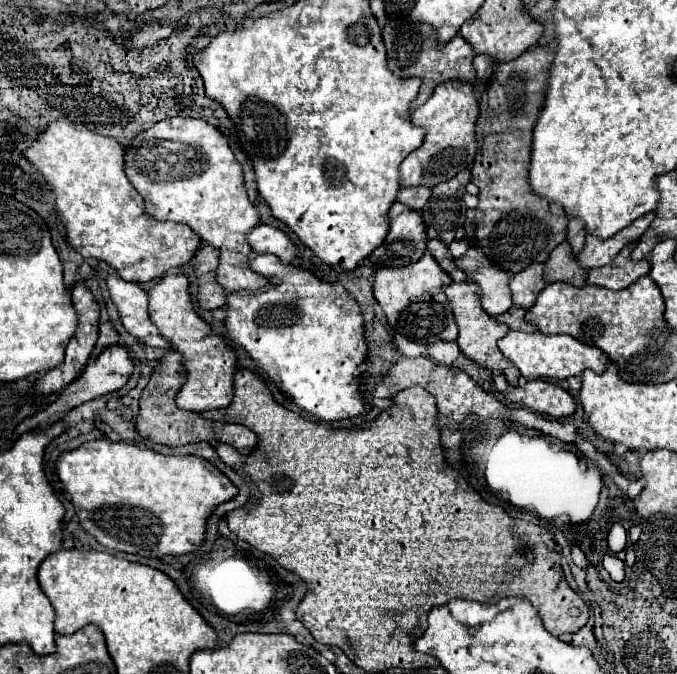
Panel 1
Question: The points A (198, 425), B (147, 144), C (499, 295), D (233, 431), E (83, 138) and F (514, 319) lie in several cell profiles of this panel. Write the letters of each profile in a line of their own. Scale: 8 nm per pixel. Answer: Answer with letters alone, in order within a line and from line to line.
A D
B
C
E
F

